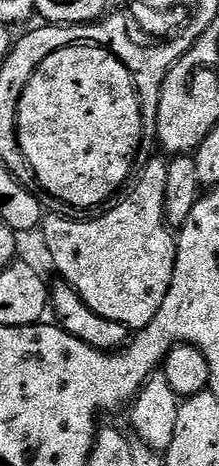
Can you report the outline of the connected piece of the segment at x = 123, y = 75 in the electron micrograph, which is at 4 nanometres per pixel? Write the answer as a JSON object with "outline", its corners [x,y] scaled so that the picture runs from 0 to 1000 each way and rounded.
{"outline":[[[361,92],[274,103],[242,112],[237,118],[219,118],[196,135],[183,135],[183,144],[151,157],[146,170],[114,182],[114,191],[96,200],[91,221],[78,230],[73,290],[91,307],[96,328],[128,341],[128,350],[151,363],[155,380],[174,388],[174,399],[196,412],[205,408],[228,421],[329,444],[384,448],[475,433],[580,384],[639,315],[648,275],[658,275],[648,212],[621,200],[616,180],[626,180],[621,170],[571,133],[543,129],[498,103],[438,99],[420,92]]]}

